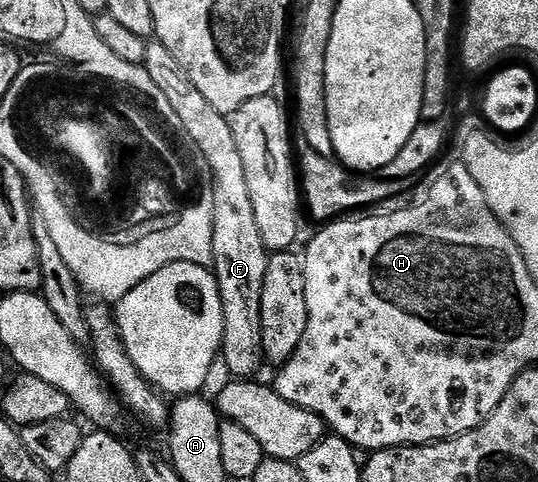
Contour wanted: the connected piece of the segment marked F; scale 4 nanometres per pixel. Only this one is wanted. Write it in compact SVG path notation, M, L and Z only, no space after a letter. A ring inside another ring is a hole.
M151 40L147 43L145 60L149 76L153 76L153 84L165 92L169 104L173 104L173 112L181 120L181 127L186 137L193 140L193 144L205 156L207 167L211 170L211 187L213 194L213 260L211 266L217 280L217 288L221 292L221 312L223 313L223 348L221 351L221 366L231 373L230 377L235 380L254 379L259 367L264 365L265 359L261 349L261 288L265 288L265 268L269 251L261 240L261 231L257 228L257 216L253 213L253 200L249 197L249 183L245 180L245 164L241 160L241 151L237 148L237 136L233 136L231 119L228 115L217 112L205 95L199 91L197 84L177 64L177 56L165 48L158 40Z

